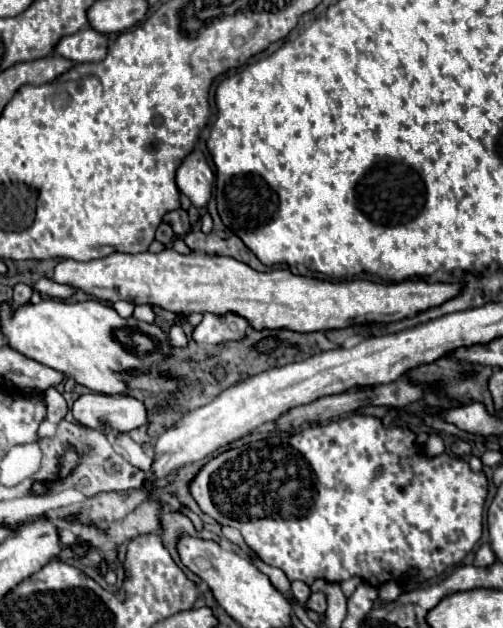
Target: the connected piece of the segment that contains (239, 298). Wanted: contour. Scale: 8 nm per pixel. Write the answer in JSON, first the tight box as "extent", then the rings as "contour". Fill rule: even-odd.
{"extent":[51,249,461,331],"contour":[[[163,249],[161,253],[113,253],[109,257],[77,263],[65,259],[55,265],[51,279],[65,283],[73,289],[81,289],[99,301],[115,303],[119,299],[133,305],[159,305],[173,313],[217,313],[235,311],[253,323],[255,329],[293,329],[293,331],[321,331],[347,327],[351,323],[373,323],[373,321],[397,321],[413,317],[419,311],[441,305],[455,297],[461,287],[449,283],[425,283],[425,281],[403,281],[403,283],[371,283],[371,281],[347,281],[329,283],[311,277],[293,275],[287,269],[259,273],[249,265],[225,257],[191,251],[187,255],[175,249]]]}

